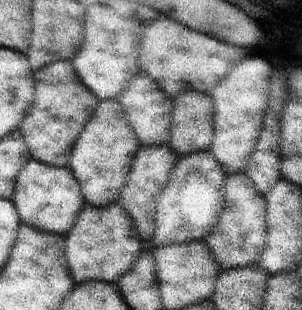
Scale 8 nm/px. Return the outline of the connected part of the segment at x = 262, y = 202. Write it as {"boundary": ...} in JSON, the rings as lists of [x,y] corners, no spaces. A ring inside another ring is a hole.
{"boundary":[[[246,172],[227,174],[227,211],[219,218],[219,225],[214,234],[207,240],[214,251],[215,259],[222,263],[224,269],[259,266],[267,249],[271,233],[267,229],[267,194],[263,195],[254,186],[254,180]],[[231,237],[231,245],[229,245]]]}

